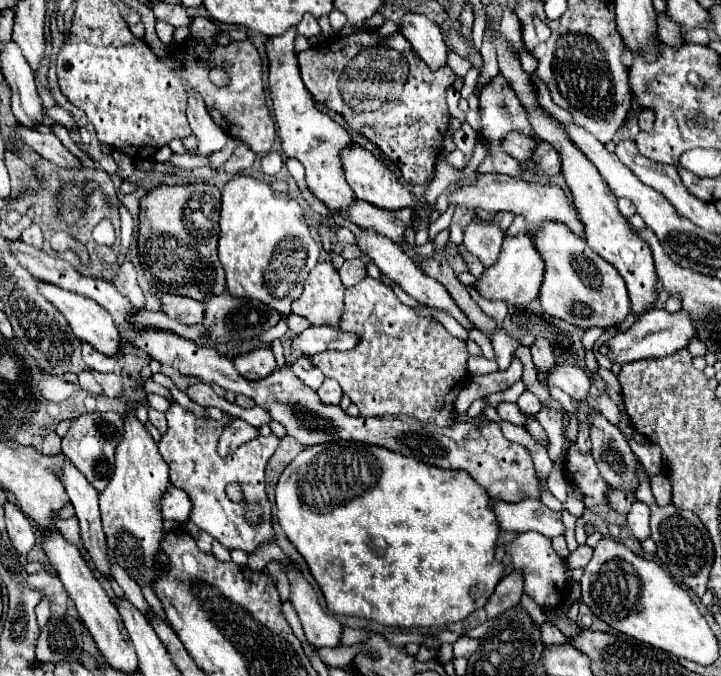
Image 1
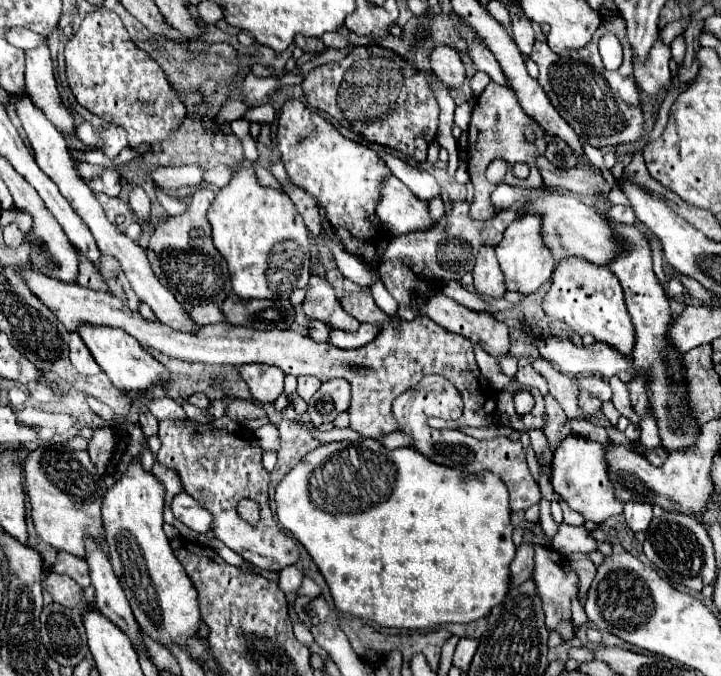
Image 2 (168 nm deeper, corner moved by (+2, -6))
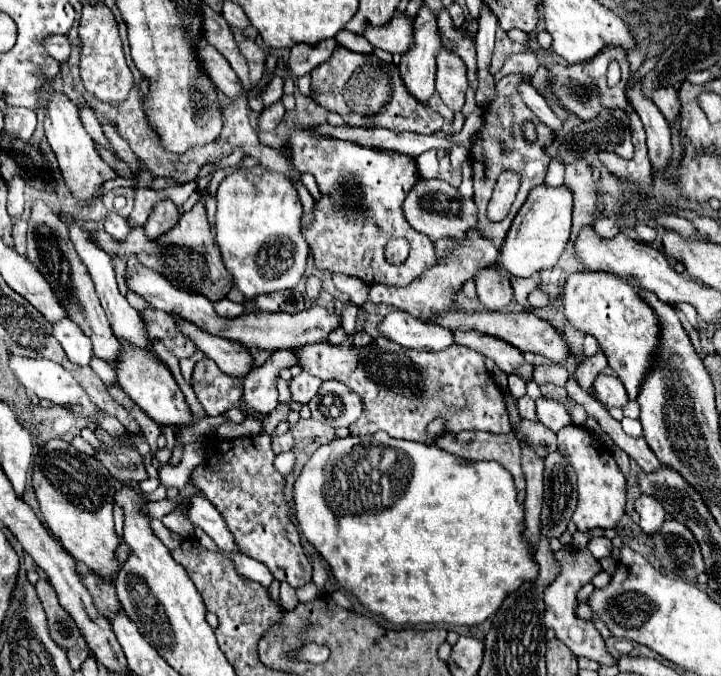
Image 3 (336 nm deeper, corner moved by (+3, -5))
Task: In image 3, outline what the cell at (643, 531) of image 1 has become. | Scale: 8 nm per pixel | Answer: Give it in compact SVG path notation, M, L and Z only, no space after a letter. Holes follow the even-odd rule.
M641 496L635 500L635 510L639 512L641 520L639 526L643 528L645 534L653 534L657 530L661 530L661 524L665 522L665 508L661 506L661 502L653 496Z

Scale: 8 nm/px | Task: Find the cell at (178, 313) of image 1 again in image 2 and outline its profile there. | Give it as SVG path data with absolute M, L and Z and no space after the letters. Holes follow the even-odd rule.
M186 305L186 313L190 315L190 319L198 325L208 325L208 323L218 323L222 321L222 311L218 309L218 305L198 305L198 307L188 307Z

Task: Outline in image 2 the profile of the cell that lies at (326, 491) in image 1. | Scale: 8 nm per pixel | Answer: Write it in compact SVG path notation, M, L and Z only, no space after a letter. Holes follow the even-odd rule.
M374 439L360 441L334 441L320 445L310 451L276 487L276 515L280 525L298 539L304 549L310 553L312 561L320 569L326 579L326 585L332 593L334 605L342 613L350 613L360 619L376 621L382 627L398 627L398 629L432 629L446 623L470 623L490 613L494 605L498 605L508 593L510 583L510 563L514 561L516 547L512 543L512 525L510 525L510 509L508 509L508 491L500 477L490 471L482 473L462 473L450 467L434 465L430 459L416 453L412 447L386 449Z

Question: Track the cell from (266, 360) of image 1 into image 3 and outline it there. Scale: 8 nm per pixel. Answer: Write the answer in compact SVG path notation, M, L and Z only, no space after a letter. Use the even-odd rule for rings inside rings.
M277 350L269 356L269 360L253 368L253 372L243 380L243 400L249 408L259 412L261 416L267 416L275 410L277 402L277 384L275 378L281 372L281 368L289 368L297 364L297 352L295 350Z

